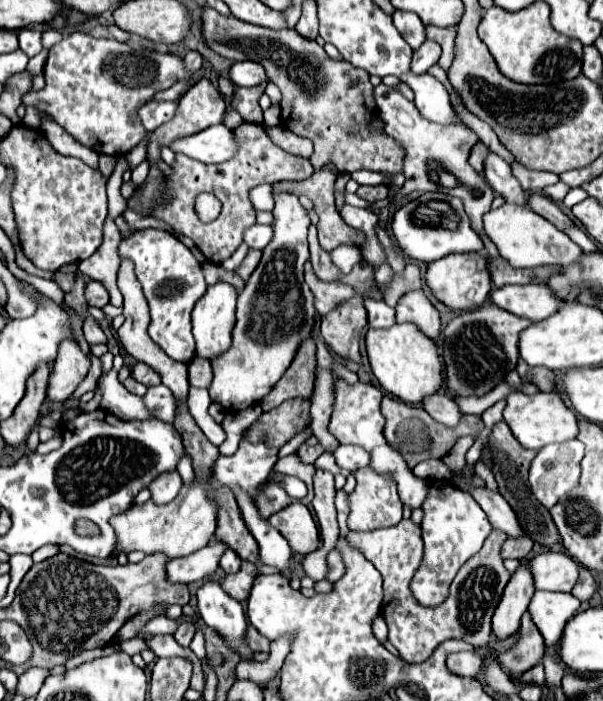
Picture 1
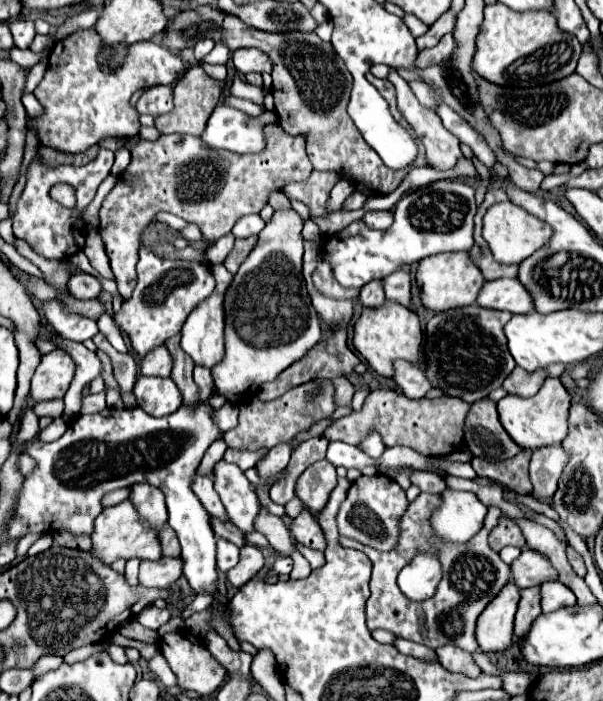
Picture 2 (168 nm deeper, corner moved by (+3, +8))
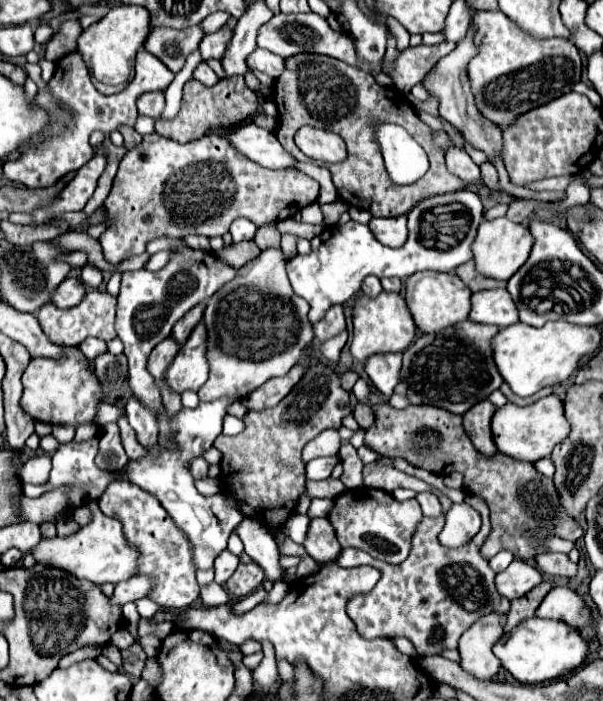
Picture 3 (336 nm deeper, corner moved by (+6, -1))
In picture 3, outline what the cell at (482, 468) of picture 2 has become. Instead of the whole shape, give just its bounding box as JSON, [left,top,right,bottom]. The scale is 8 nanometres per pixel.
[365,404,583,560]

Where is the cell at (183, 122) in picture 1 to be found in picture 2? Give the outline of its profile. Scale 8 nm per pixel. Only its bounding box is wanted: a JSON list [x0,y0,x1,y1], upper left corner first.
[156,65,224,135]

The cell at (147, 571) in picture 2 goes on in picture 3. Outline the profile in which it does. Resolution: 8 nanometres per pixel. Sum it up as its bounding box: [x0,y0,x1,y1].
[111,576,153,606]

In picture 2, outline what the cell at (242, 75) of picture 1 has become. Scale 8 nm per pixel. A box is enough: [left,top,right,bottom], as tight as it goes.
[232,49,272,73]

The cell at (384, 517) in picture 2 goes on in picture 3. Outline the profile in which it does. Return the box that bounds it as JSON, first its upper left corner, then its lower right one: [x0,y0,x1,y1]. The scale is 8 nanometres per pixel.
[329,486,423,564]

